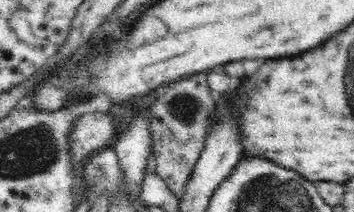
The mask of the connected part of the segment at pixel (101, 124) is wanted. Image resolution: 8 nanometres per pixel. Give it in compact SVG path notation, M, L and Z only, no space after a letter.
M108 112L78 116L66 138L68 138L68 154L78 164L96 148L106 146L110 138L114 138L114 120L110 118Z

